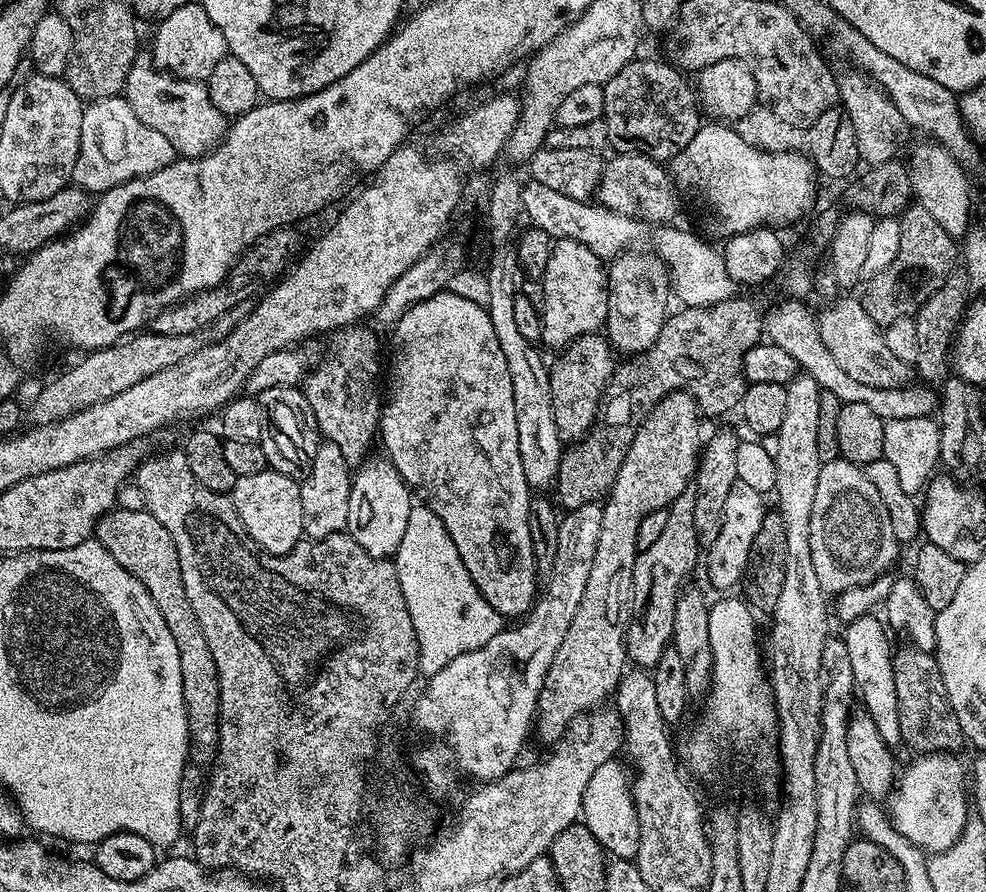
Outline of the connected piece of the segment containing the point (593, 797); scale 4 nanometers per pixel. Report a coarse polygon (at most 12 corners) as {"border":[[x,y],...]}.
{"border":[[607,760],[582,820],[605,853],[632,858],[640,823],[630,772]]}

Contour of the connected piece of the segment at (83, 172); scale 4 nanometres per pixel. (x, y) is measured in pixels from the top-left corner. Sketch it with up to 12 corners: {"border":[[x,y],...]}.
{"border":[[123,95],[84,106],[71,183],[89,194],[177,155]]}

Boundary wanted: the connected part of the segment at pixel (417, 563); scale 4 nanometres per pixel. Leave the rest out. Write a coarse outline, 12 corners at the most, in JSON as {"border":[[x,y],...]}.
{"border":[[416,506],[394,563],[420,672],[502,631],[442,518]]}

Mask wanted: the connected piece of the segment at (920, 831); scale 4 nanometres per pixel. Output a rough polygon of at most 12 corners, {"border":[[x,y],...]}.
{"border":[[917,755],[887,816],[928,854],[954,846],[970,818],[966,764]]}

